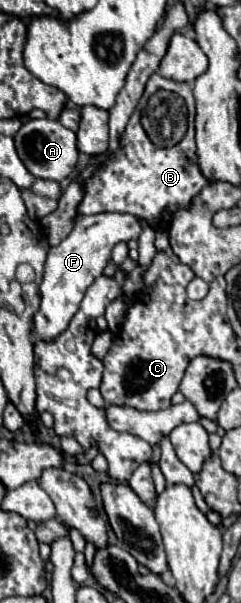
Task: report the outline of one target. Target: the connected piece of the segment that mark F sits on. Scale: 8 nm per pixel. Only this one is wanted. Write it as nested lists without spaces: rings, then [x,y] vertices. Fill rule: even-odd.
[[[104,212],[94,216],[80,216],[76,220],[74,230],[48,252],[48,260],[44,264],[44,280],[40,284],[40,308],[34,314],[34,334],[38,340],[50,342],[56,340],[70,324],[74,314],[80,308],[80,302],[94,282],[98,274],[102,274],[104,266],[110,260],[110,252],[116,242],[136,240],[142,232],[142,224],[136,216],[120,214],[120,212]]]

